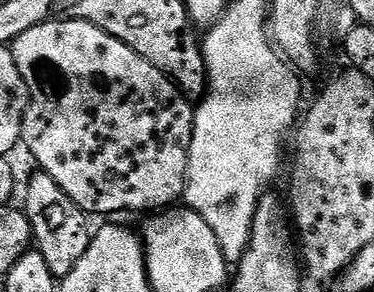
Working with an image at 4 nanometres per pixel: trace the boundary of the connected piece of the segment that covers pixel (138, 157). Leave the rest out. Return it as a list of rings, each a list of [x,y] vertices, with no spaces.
[[[50,18],[44,20],[39,26],[31,26],[31,30],[27,37],[29,53],[26,54],[25,60],[23,56],[23,71],[25,73],[25,81],[27,82],[27,90],[29,91],[29,109],[25,111],[25,123],[26,125],[31,126],[31,132],[33,128],[33,156],[37,159],[36,167],[51,178],[55,178],[55,182],[59,182],[59,190],[63,190],[63,194],[67,194],[67,198],[71,198],[71,202],[75,202],[75,206],[79,206],[79,210],[83,210],[93,218],[96,218],[96,216],[109,216],[105,218],[113,218],[116,217],[113,216],[116,212],[145,212],[144,214],[153,214],[158,210],[165,210],[170,206],[176,205],[178,201],[184,197],[185,184],[189,180],[189,151],[191,150],[191,142],[193,141],[193,114],[195,111],[190,97],[186,96],[168,76],[161,73],[155,66],[151,66],[151,62],[147,62],[147,58],[135,54],[135,50],[131,50],[131,46],[127,46],[119,38],[115,38],[111,34],[99,30],[99,26],[91,26],[91,22],[76,18],[68,18],[69,20],[57,19],[58,18]]]

